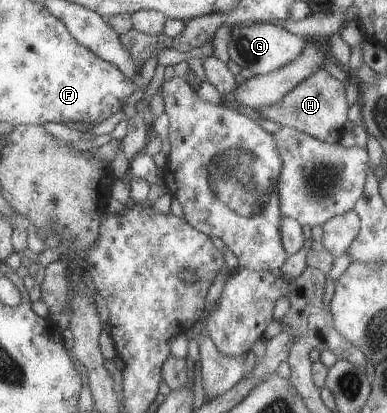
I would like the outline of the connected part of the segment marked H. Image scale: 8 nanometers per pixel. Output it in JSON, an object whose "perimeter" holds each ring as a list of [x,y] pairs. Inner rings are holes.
{"perimeter":[[[323,69],[308,76],[305,80],[295,84],[289,92],[281,96],[279,102],[271,106],[259,108],[260,116],[275,122],[281,127],[289,127],[309,136],[318,138],[320,141],[335,144],[344,132],[343,124],[347,120],[347,98],[345,98],[345,85],[333,78]]]}

